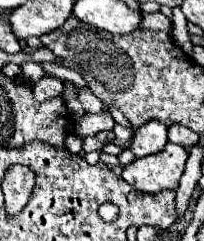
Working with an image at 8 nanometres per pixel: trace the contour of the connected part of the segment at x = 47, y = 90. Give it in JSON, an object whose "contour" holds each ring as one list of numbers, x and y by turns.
{"contour":[[41,78,37,84,33,84,33,98,37,98,37,102,45,102,49,98,57,98,61,96,61,82,53,80,53,78]]}

